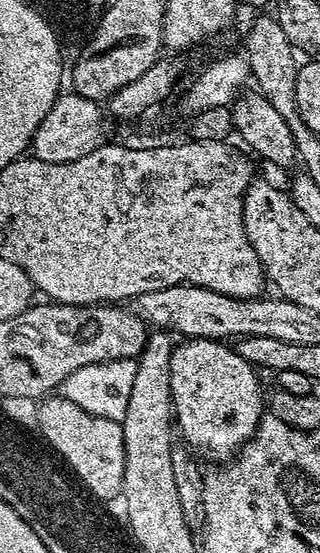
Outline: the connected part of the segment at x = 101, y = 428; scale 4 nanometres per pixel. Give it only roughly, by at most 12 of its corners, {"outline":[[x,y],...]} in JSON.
{"outline":[[46,397],[42,436],[94,499],[117,498],[121,423]]}

